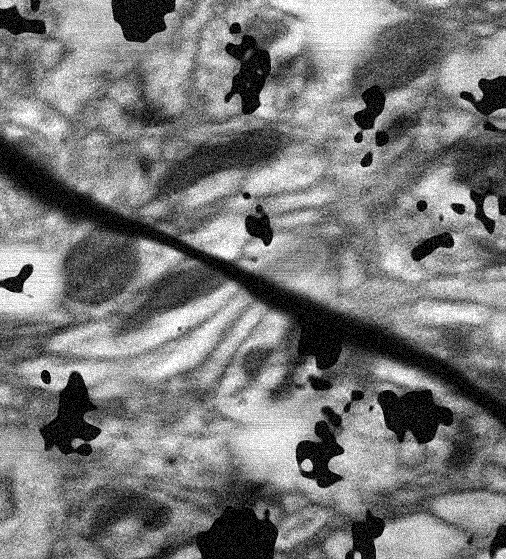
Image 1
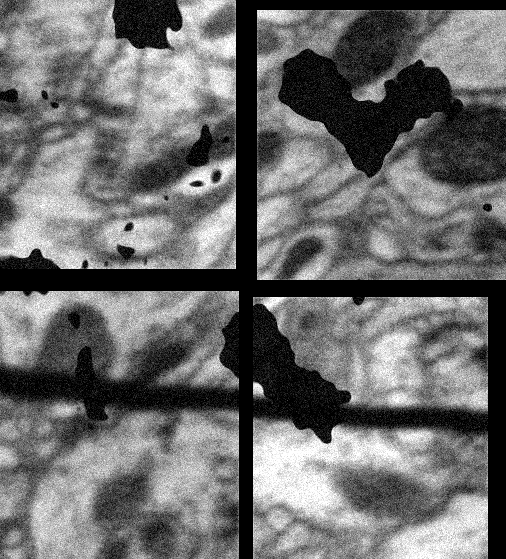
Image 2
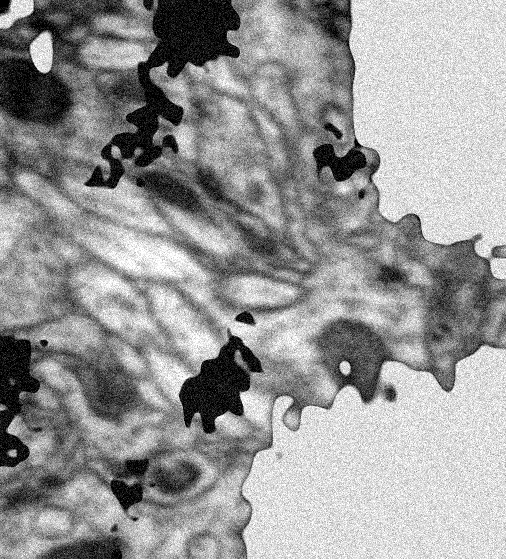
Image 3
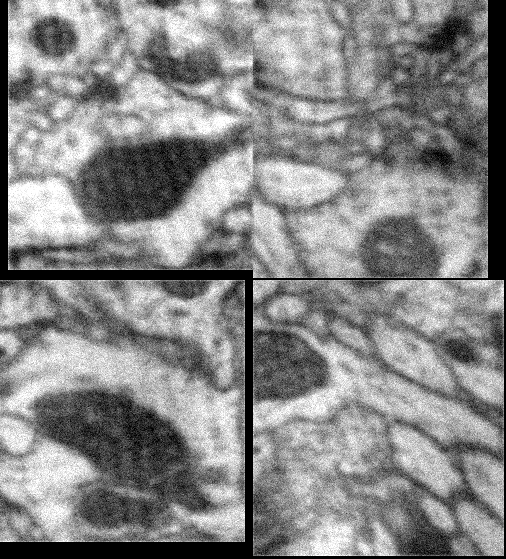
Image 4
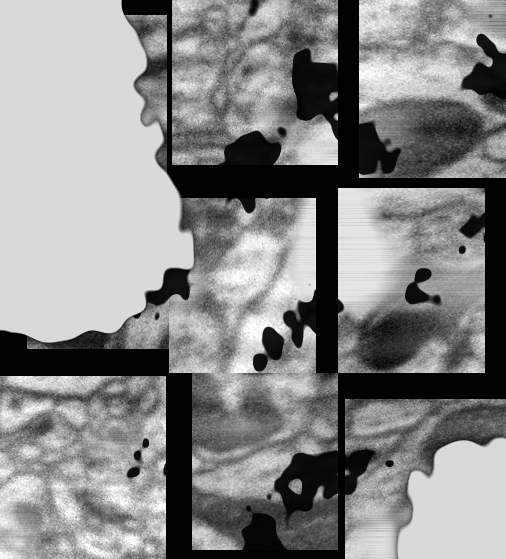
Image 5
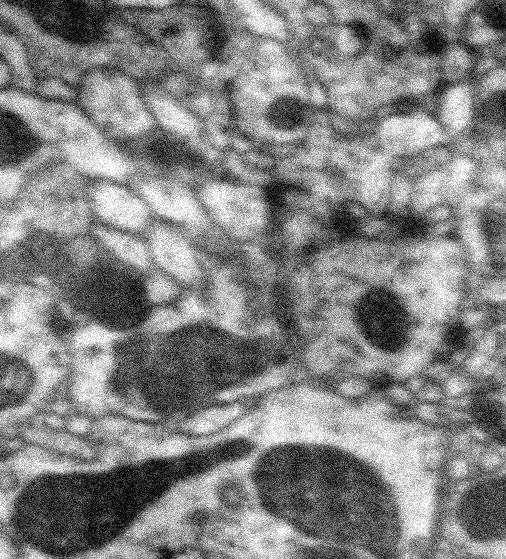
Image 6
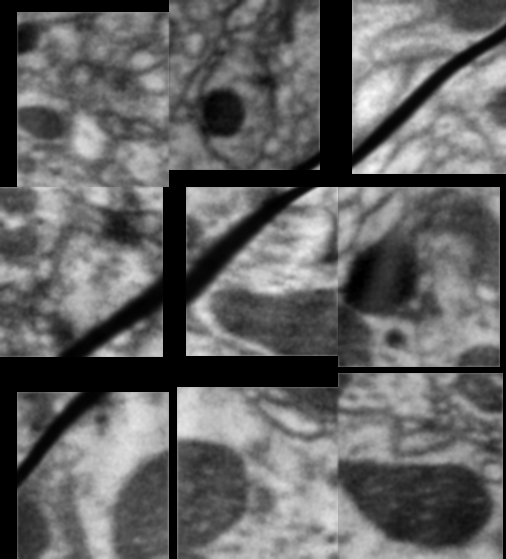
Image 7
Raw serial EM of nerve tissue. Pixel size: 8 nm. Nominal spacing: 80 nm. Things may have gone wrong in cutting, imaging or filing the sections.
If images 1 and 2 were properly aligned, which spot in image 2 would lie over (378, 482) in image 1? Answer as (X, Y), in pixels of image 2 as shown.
(383, 475)

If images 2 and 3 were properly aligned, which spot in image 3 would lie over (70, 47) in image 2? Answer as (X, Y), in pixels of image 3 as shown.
(325, 105)

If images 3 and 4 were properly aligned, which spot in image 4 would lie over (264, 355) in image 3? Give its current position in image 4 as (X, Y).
(317, 252)

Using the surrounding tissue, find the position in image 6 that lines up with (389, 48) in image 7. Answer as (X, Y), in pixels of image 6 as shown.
(141, 55)

